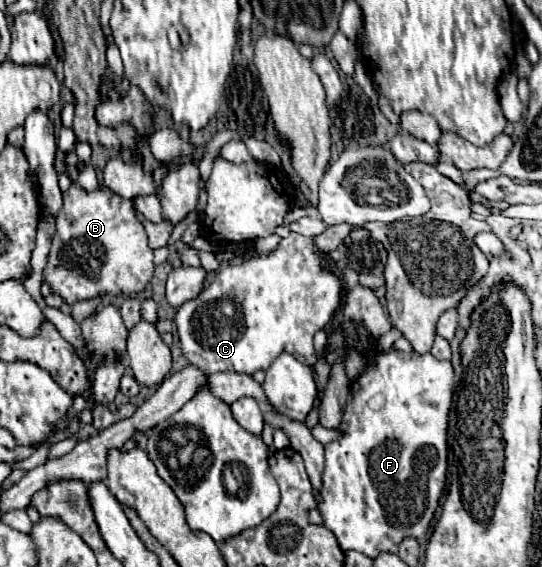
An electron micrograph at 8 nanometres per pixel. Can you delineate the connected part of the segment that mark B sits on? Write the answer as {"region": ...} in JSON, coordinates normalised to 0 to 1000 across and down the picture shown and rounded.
{"region":[[[133,325],[118,339],[118,363],[100,381],[103,413],[96,420],[89,466],[77,480],[77,497],[85,497],[96,519],[107,519],[122,536],[140,536],[151,529],[170,529],[181,522],[247,522],[258,519],[284,487],[284,441],[273,434],[269,406],[251,381],[247,360],[236,349],[218,346],[203,332],[188,328],[173,339],[155,335],[148,325]]]}

